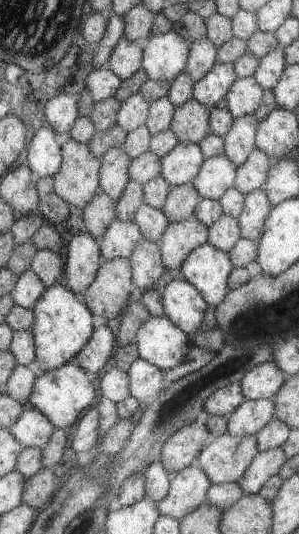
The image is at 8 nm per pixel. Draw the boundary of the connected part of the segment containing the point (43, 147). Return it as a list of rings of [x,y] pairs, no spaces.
[[[41,127],[26,142],[25,165],[36,179],[52,177],[57,173],[62,159],[61,146],[68,140],[68,133],[53,133],[49,127]]]

